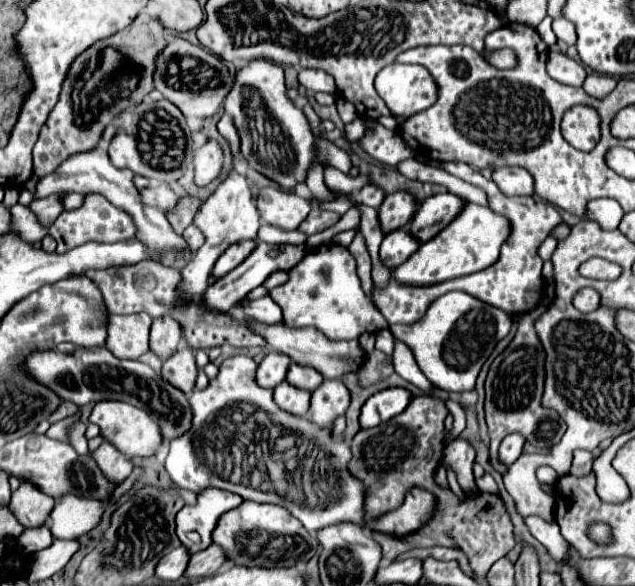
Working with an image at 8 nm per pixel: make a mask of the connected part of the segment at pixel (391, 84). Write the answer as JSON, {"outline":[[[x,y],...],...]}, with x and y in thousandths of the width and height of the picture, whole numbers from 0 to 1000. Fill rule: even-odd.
{"outline":[[[617,108],[605,114],[592,131],[592,155],[624,200],[646,200],[690,169],[687,138],[665,111]]]}

